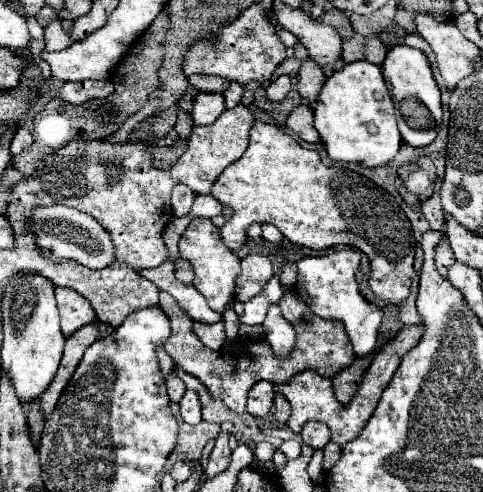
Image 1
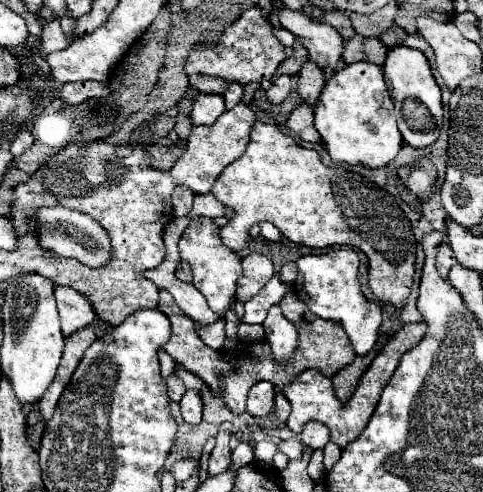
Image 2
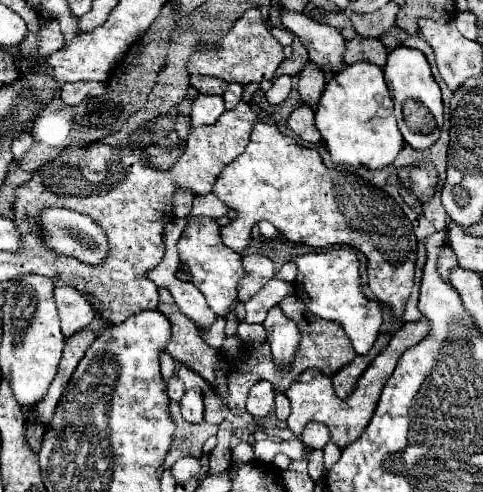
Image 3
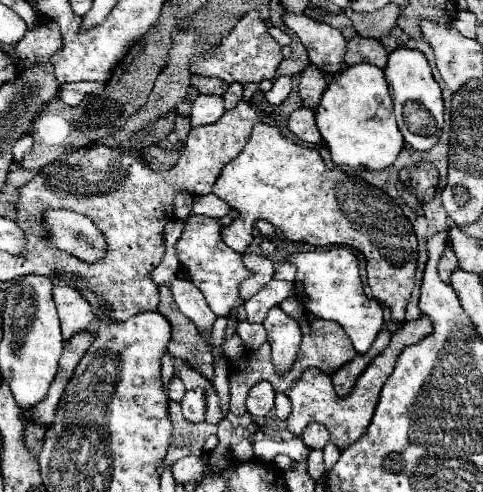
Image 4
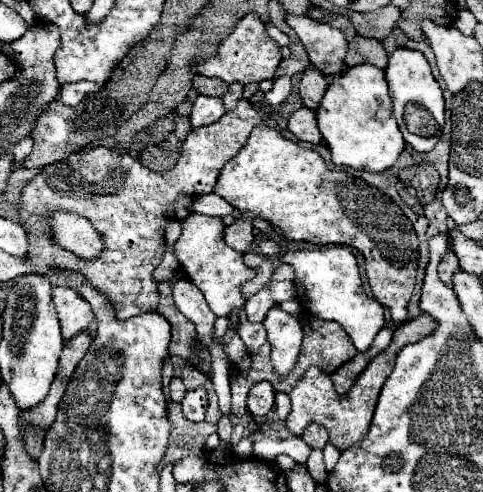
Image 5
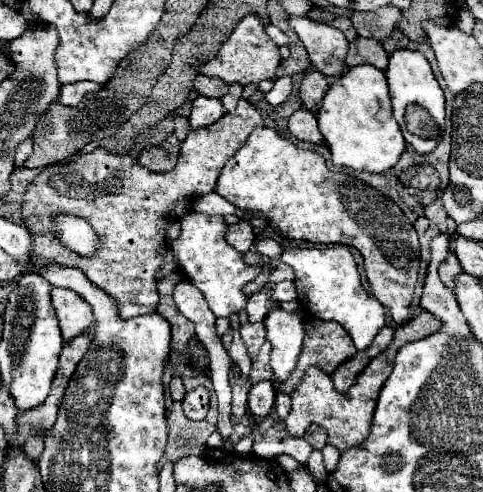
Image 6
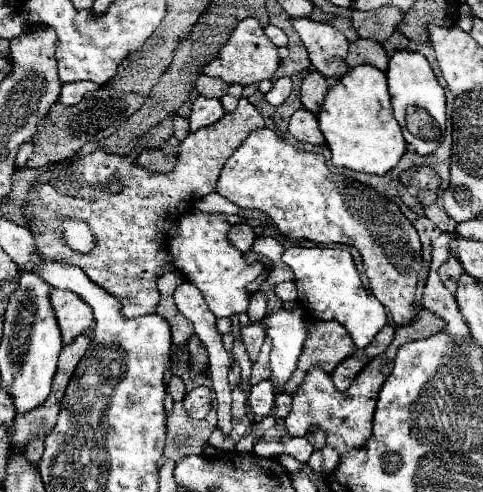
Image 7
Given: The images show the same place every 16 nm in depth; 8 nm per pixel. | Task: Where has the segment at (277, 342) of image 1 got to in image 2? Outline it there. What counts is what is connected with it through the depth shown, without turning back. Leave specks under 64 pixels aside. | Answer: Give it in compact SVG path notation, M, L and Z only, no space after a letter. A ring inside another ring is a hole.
M272 306L268 310L268 316L262 326L266 330L266 340L272 346L276 360L290 360L298 342L296 326L284 318L278 306Z

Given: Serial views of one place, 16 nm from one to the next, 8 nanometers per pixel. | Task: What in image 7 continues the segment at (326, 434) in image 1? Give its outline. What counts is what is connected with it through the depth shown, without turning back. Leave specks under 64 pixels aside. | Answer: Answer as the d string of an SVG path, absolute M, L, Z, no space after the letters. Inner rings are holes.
M310 428L310 432L304 436L316 450L322 450L326 446L326 440L324 440L324 432L320 428Z

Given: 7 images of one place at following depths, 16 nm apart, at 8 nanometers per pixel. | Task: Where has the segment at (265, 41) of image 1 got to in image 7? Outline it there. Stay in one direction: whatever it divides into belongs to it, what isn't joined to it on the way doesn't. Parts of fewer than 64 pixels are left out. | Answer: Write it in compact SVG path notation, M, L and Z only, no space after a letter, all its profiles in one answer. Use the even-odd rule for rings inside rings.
M246 16L230 34L228 42L220 48L218 56L214 60L210 60L204 68L202 74L206 76L218 76L228 84L258 84L262 80L270 80L276 72L280 64L280 56L278 56L278 48L274 46L274 42L264 34L264 28L260 26L260 22L254 16Z

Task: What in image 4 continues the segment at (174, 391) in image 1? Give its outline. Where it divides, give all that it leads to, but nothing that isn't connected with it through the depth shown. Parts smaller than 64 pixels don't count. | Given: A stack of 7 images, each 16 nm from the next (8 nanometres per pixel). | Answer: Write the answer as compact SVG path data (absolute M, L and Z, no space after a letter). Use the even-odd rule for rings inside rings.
M172 376L170 382L168 382L168 396L170 396L170 400L180 402L182 396L184 396L184 392L186 392L186 388L184 388L182 380L178 376Z

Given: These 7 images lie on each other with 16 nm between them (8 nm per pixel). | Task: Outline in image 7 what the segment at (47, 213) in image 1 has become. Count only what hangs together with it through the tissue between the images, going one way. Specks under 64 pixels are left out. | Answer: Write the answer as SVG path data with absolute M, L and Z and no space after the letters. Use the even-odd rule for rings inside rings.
M76 218L62 220L62 242L80 254L88 254L96 246L96 238L90 226L84 220L76 220Z

